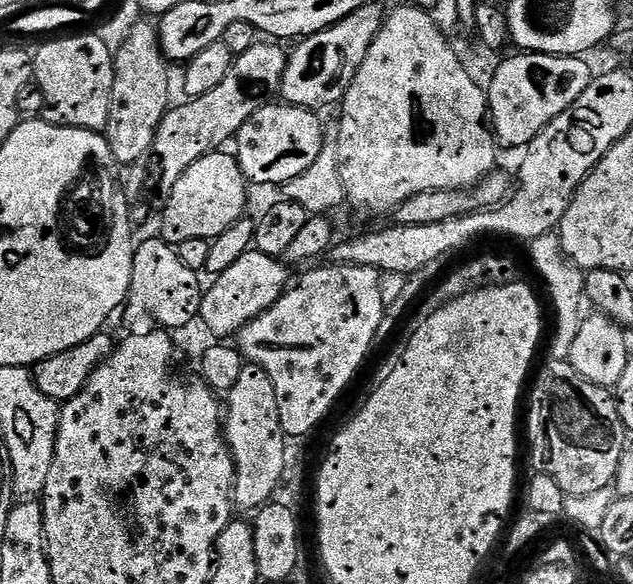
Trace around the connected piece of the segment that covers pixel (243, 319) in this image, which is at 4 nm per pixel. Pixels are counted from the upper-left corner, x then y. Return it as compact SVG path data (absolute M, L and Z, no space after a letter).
M256 248L248 250L227 272L212 279L213 287L204 291L201 299L200 321L214 334L214 339L229 340L232 334L240 335L249 323L256 320L285 295L291 285L290 267L281 258L272 258Z

